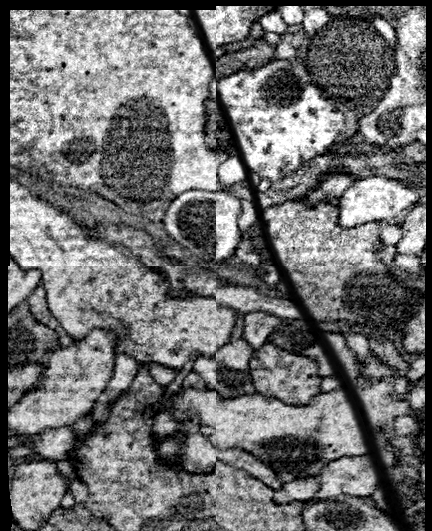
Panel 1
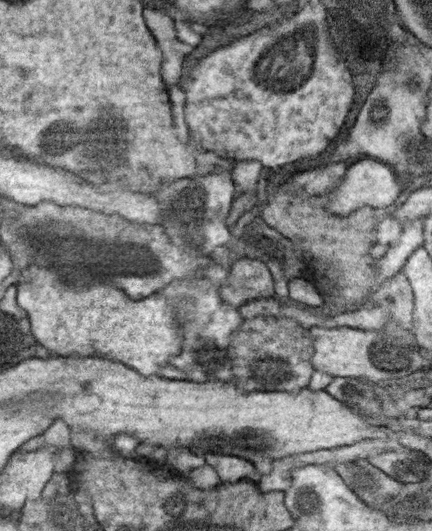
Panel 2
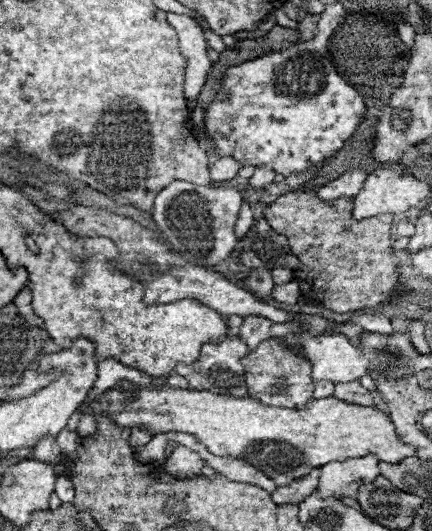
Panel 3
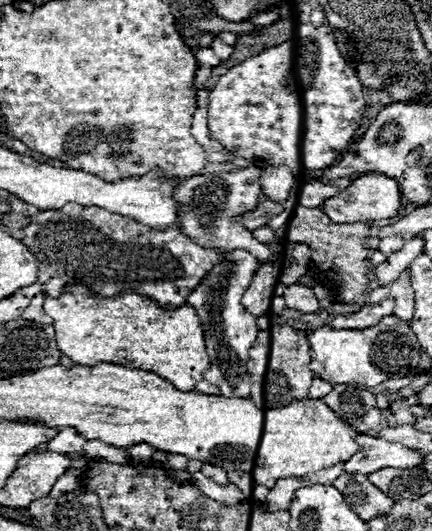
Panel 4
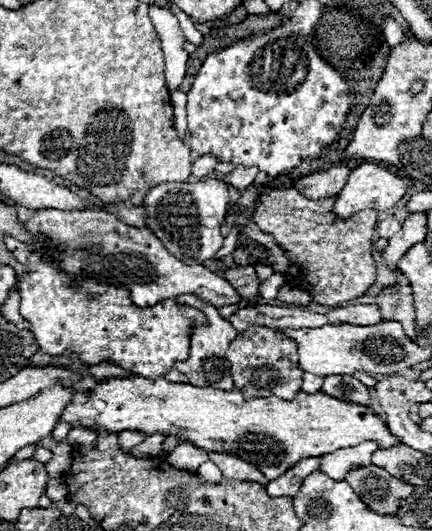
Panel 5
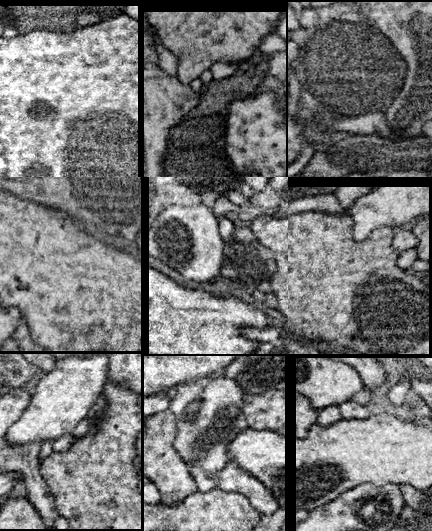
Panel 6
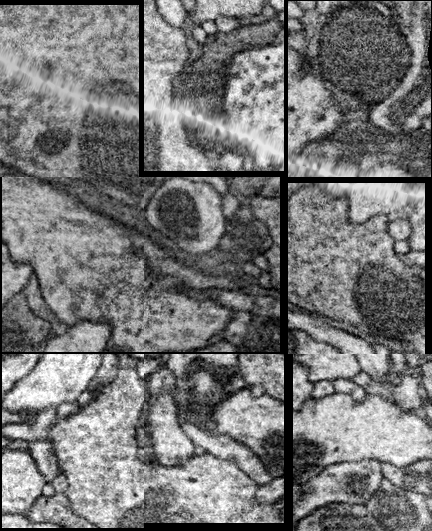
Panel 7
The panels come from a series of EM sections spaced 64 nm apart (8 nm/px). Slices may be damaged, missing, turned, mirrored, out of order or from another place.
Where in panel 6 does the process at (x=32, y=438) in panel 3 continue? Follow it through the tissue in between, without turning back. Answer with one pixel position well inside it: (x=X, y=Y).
(x=62, y=400)

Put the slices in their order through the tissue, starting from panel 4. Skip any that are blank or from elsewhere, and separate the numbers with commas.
4, 2, 5, 3, 1, 7, 6

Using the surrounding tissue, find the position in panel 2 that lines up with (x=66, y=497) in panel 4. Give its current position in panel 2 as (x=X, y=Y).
(x=59, y=493)

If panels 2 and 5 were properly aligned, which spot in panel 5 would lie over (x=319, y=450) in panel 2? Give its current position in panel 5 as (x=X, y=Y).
(x=323, y=454)

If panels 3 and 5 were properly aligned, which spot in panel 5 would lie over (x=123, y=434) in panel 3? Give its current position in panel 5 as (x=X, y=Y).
(x=118, y=432)

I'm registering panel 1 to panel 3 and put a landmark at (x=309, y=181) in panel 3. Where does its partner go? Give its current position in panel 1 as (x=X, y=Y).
(x=291, y=191)

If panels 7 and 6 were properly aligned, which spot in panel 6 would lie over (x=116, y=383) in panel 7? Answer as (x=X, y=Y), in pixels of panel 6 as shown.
(x=113, y=417)

